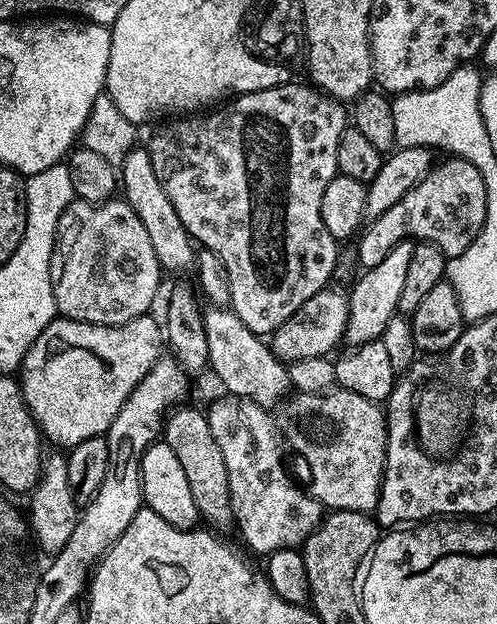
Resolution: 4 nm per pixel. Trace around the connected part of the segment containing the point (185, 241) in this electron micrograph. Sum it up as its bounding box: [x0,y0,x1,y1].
[120,146,196,272]

